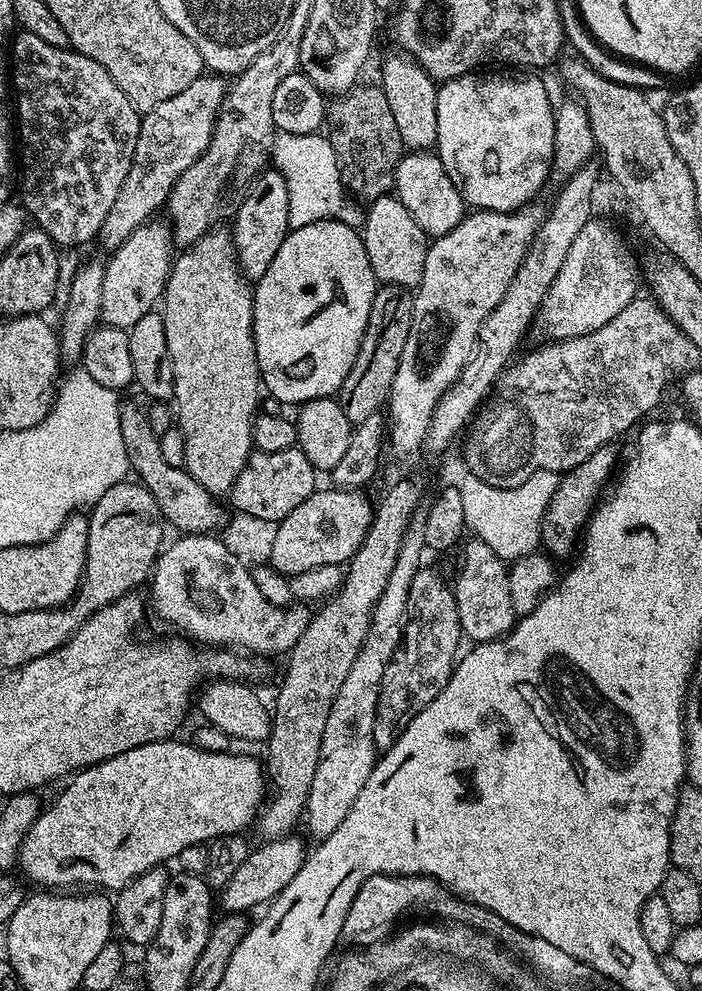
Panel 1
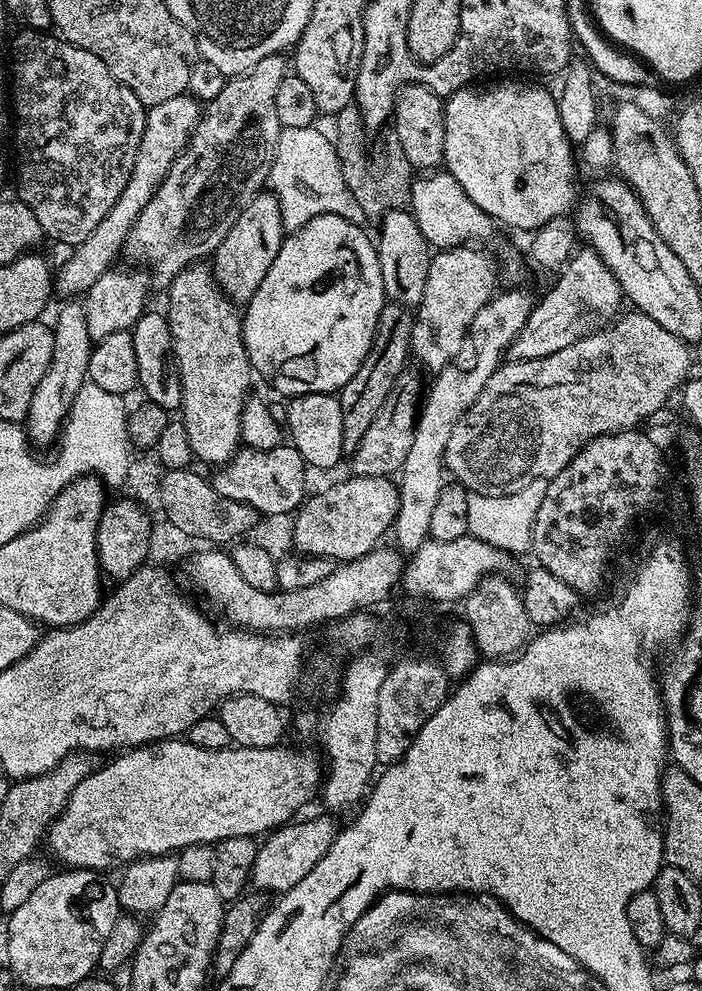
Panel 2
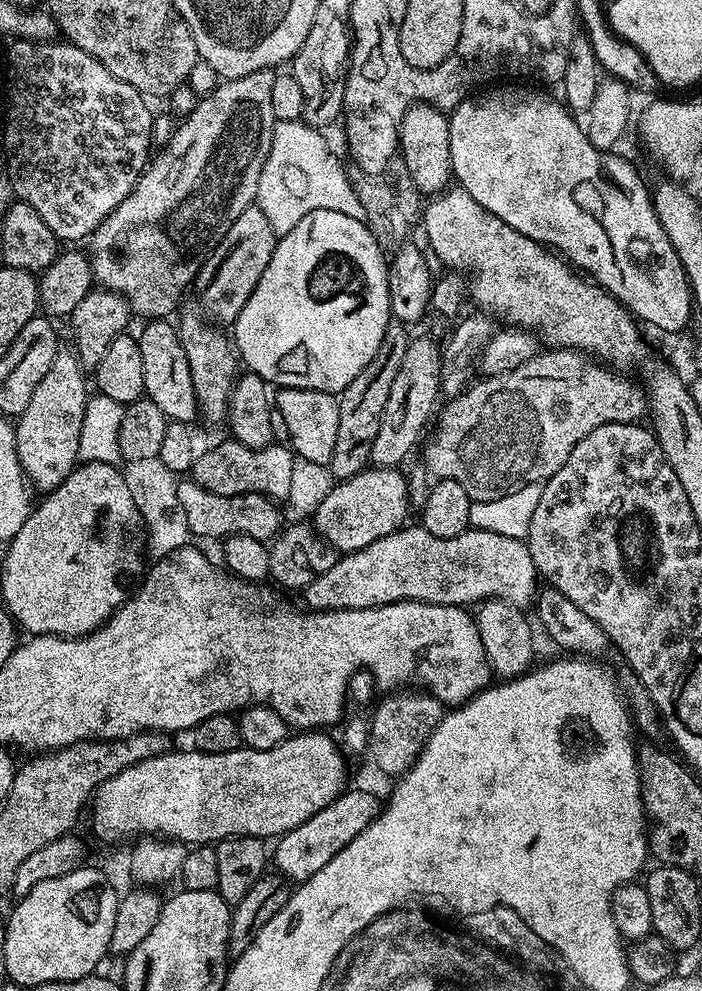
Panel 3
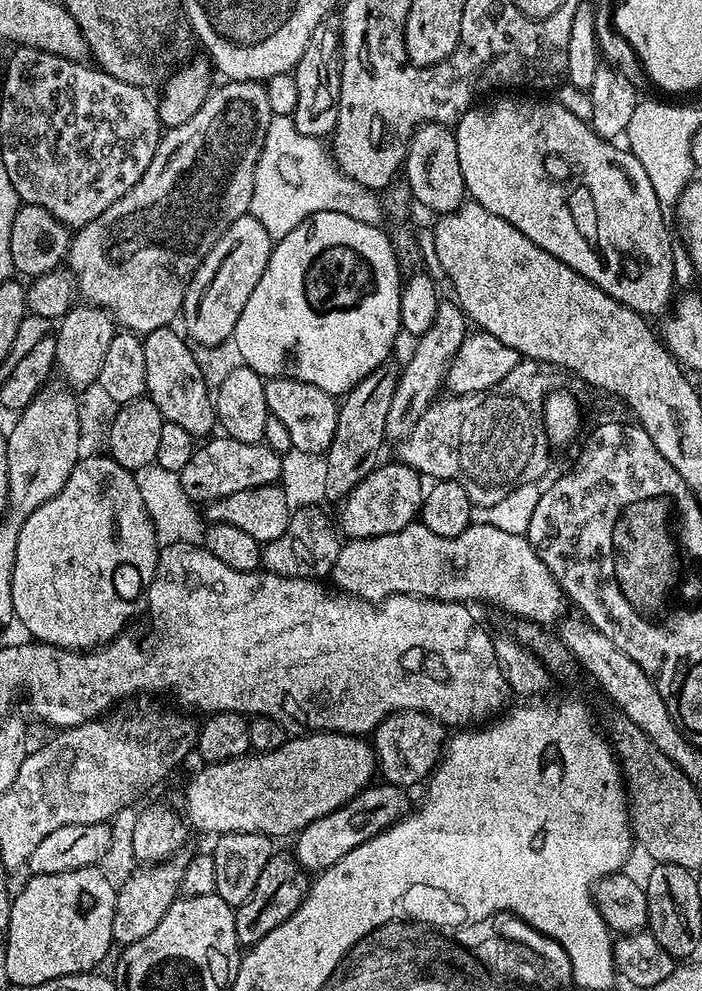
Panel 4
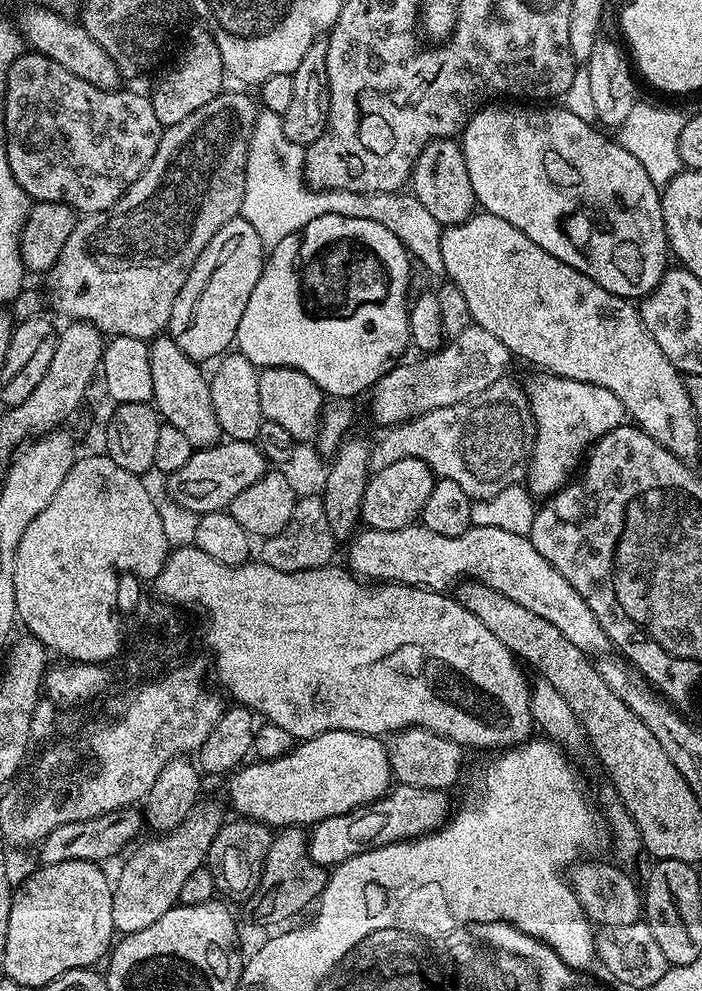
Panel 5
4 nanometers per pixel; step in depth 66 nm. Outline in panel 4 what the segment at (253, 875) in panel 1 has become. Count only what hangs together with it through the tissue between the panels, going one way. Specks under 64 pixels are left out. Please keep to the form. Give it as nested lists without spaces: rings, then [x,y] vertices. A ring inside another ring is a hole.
[[[376,782],[363,788],[358,795],[350,798],[350,802],[346,802],[338,810],[310,822],[294,836],[294,841],[296,840],[294,855],[300,867],[308,874],[324,872],[342,858],[346,858],[350,850],[362,846],[362,842],[374,838],[380,832],[386,831],[391,824],[403,820],[410,808],[408,796],[404,792],[407,791],[399,784]]]

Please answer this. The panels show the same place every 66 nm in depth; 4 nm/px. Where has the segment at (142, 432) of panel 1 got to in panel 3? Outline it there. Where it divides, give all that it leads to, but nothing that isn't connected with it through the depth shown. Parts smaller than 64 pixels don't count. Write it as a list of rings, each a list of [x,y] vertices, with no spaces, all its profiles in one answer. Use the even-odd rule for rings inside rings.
[[[191,478],[181,479],[177,486],[177,500],[181,506],[188,531],[202,538],[223,540],[236,533],[249,534],[265,542],[271,541],[281,529],[282,514],[275,501],[263,493],[247,492],[242,495],[220,495],[206,491]]]

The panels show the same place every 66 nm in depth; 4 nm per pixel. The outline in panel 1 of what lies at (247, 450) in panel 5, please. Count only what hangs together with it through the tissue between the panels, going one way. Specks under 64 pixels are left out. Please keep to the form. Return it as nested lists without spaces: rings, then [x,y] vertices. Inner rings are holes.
[[[298,446],[277,452],[253,451],[232,486],[230,499],[232,499],[233,509],[237,513],[245,512],[253,515],[254,518],[282,521],[316,490],[315,472],[316,469]]]

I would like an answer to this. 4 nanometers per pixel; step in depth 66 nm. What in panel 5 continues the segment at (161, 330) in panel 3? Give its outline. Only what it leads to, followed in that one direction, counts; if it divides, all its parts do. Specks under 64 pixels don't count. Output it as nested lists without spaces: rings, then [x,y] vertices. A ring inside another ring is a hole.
[[[161,334],[149,343],[150,374],[154,378],[154,390],[151,403],[160,414],[165,424],[174,426],[180,433],[186,434],[193,450],[211,448],[221,443],[222,433],[218,426],[218,418],[214,418],[214,406],[210,402],[209,377],[197,361],[182,354],[178,344],[171,336]]]

